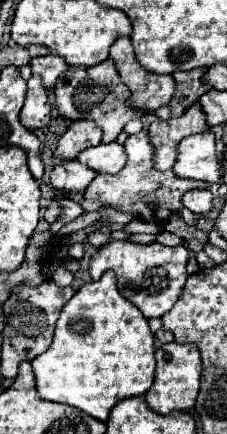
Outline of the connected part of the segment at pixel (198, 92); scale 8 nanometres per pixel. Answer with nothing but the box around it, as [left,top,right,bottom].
[156,68,210,120]

